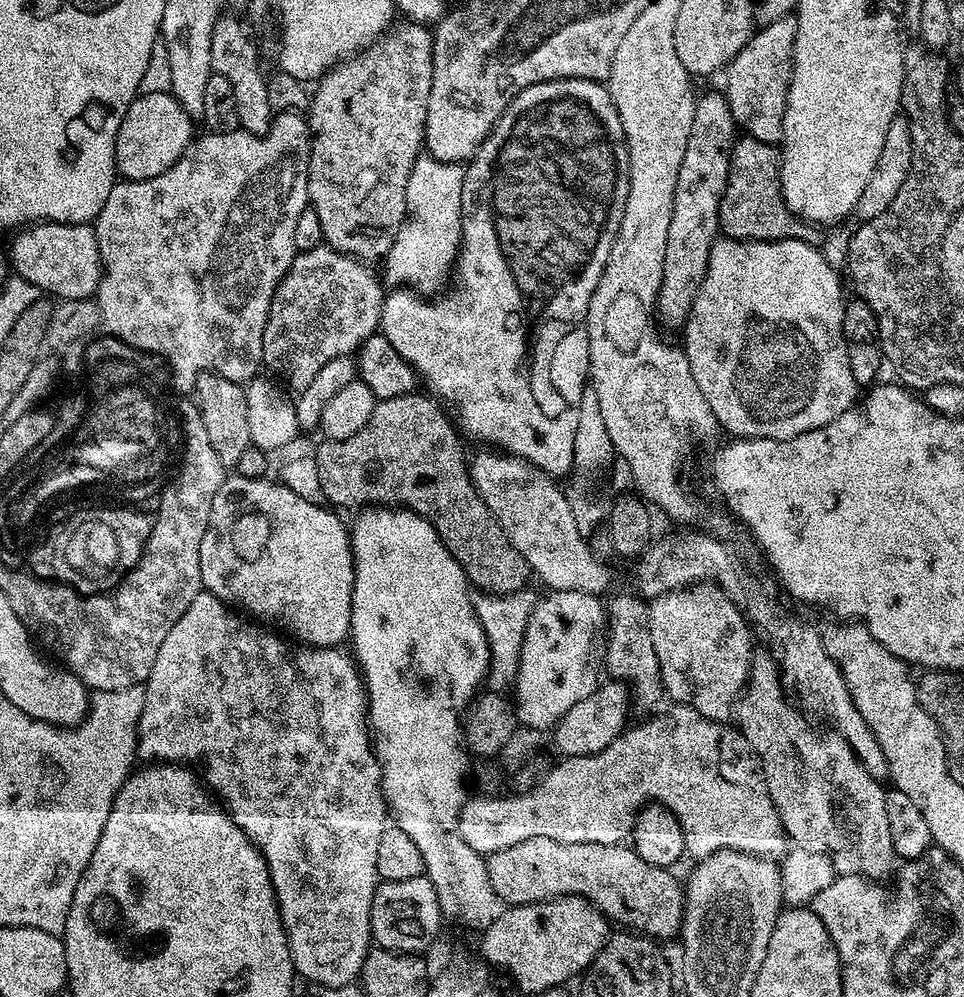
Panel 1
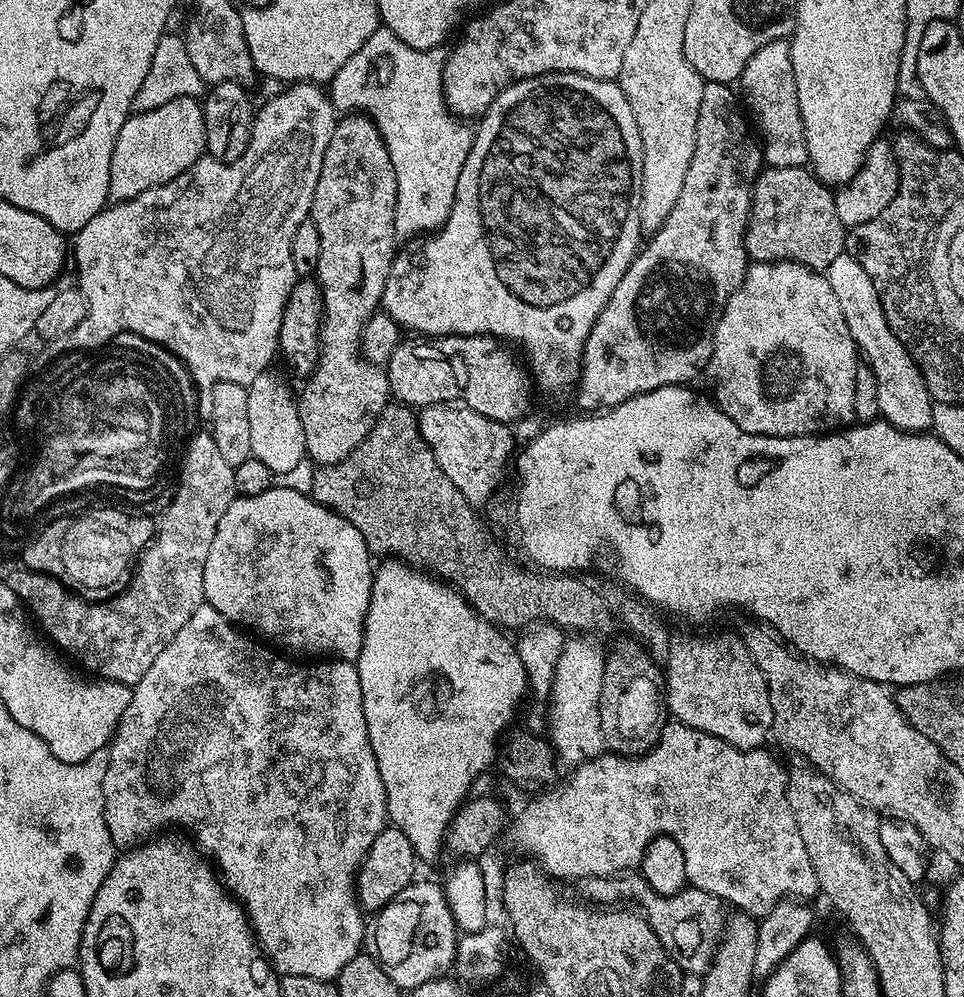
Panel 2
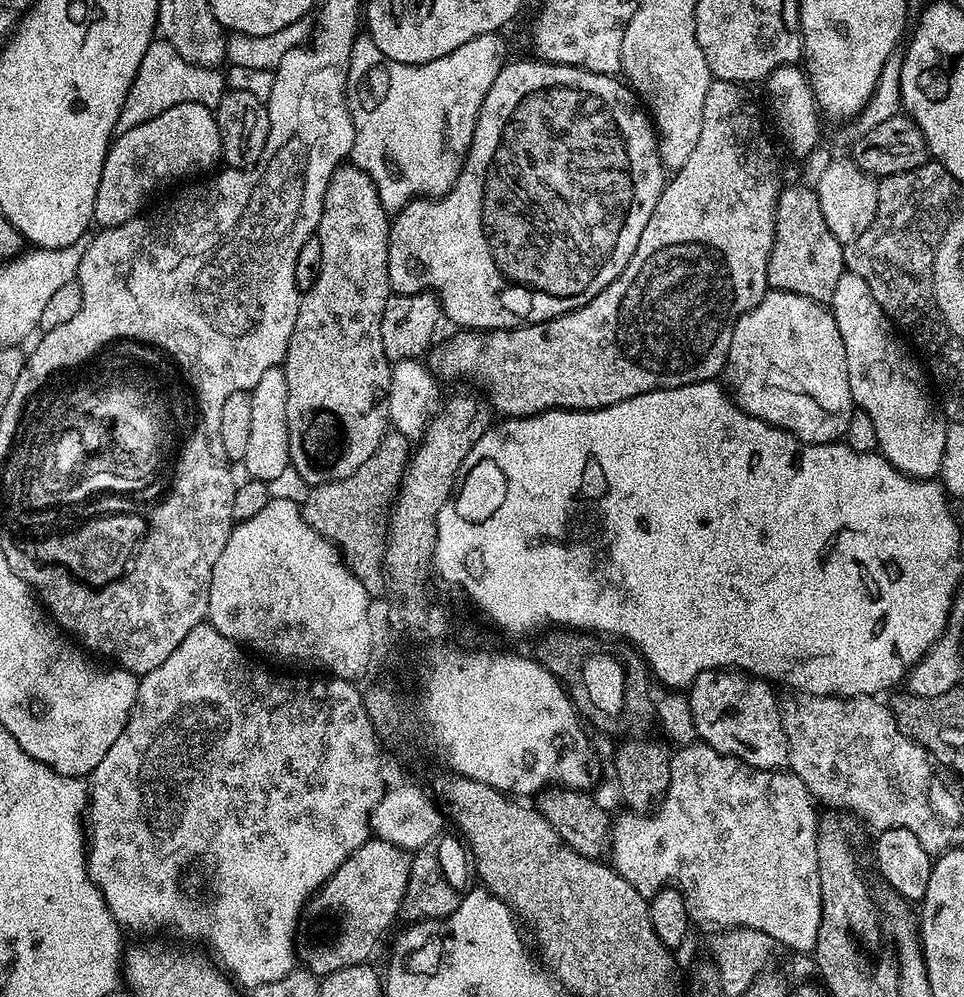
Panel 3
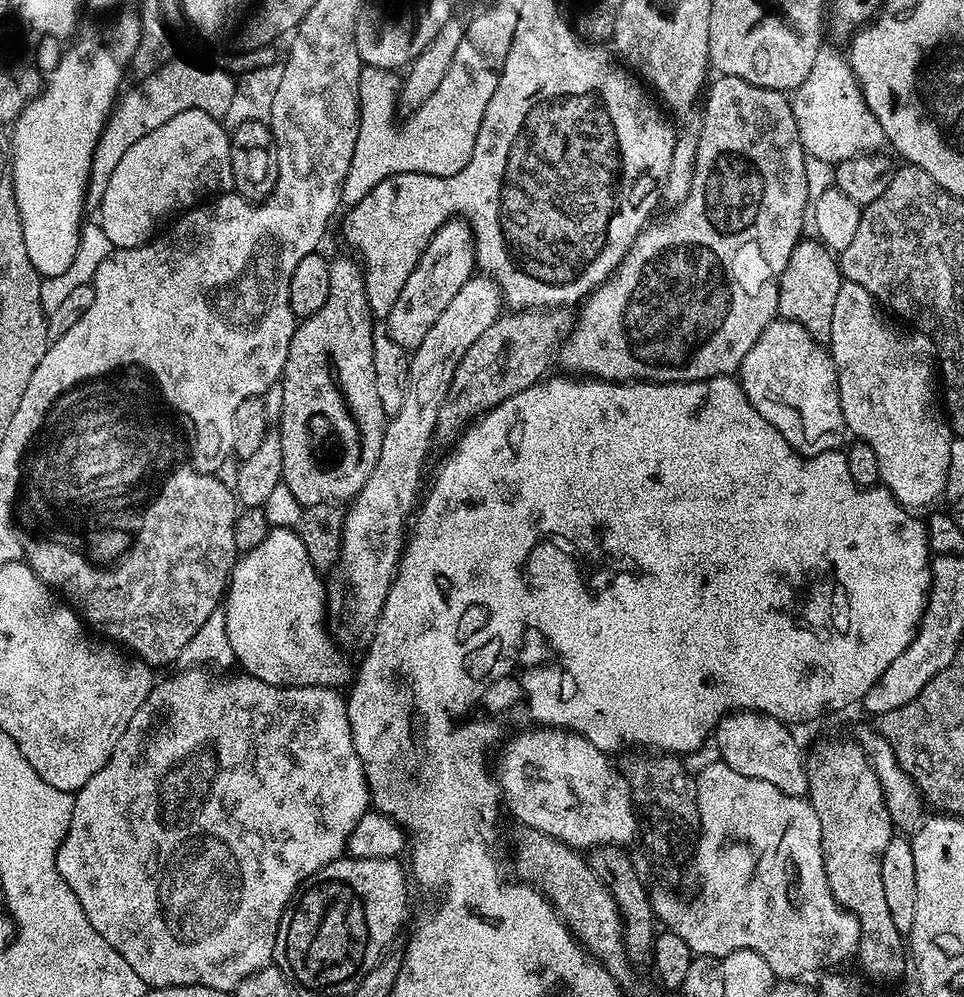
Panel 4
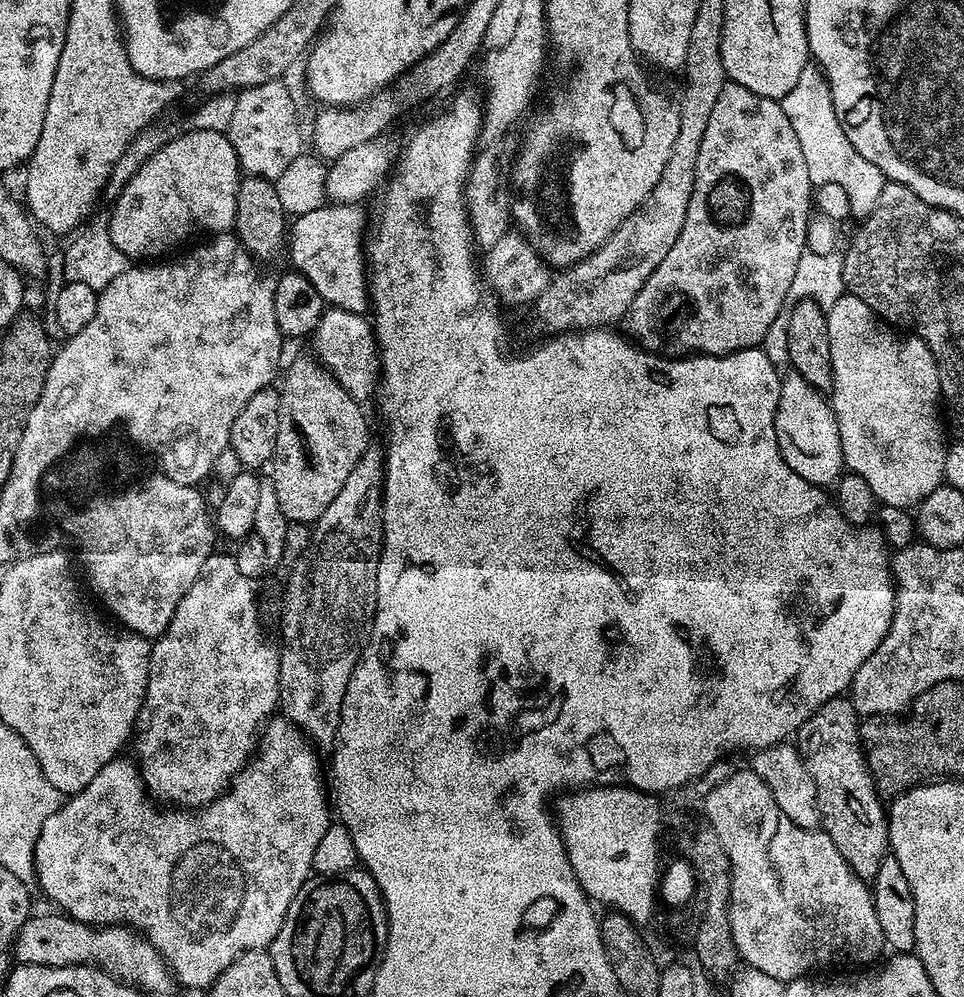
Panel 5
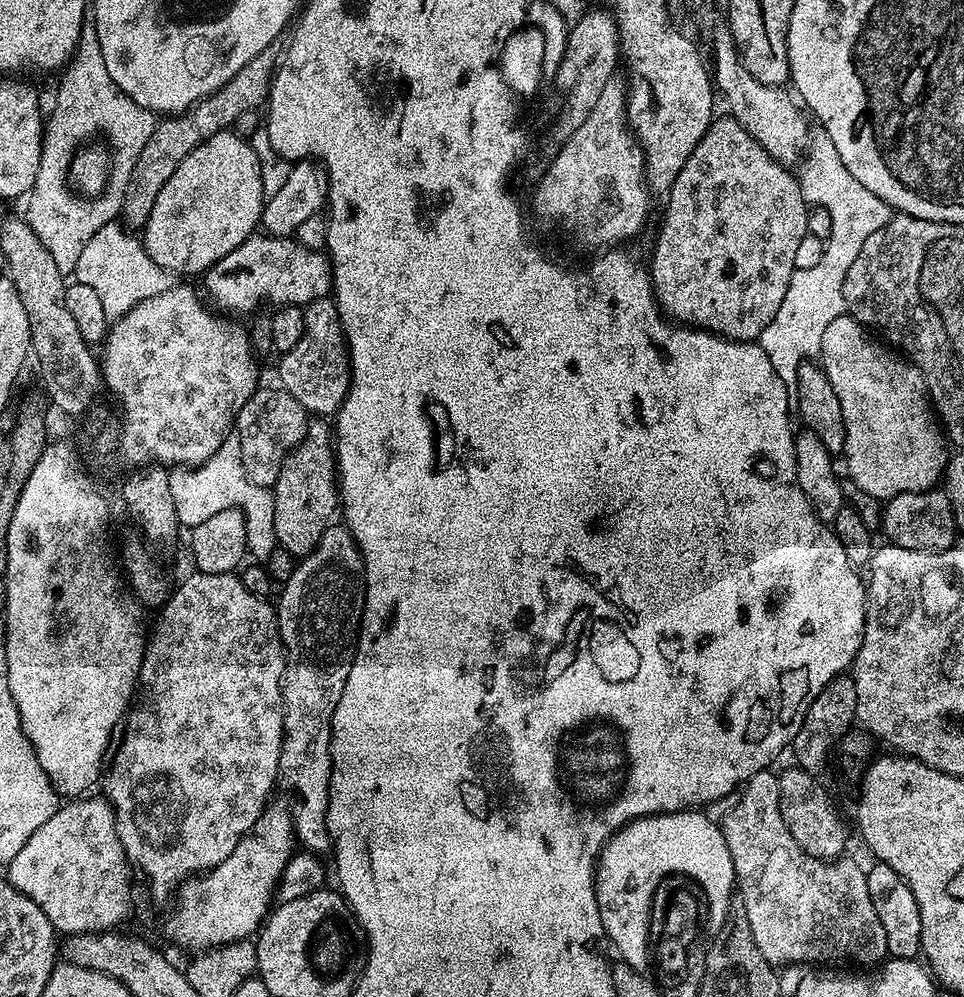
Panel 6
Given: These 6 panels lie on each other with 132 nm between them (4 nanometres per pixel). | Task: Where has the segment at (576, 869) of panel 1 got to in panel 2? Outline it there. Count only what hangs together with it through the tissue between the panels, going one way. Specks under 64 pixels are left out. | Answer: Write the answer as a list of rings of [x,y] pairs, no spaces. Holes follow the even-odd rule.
[[[639,874],[590,876],[580,880],[578,887],[581,892],[579,895],[585,901],[597,906],[616,906],[621,902],[631,902],[635,905],[648,919],[648,925],[654,930],[654,934],[658,934],[658,942],[662,942],[670,958],[674,958],[681,973],[688,975],[689,972],[690,975],[700,978],[712,965],[726,923],[726,905],[714,894],[706,894],[706,890],[685,886],[678,894],[663,896],[655,892]]]

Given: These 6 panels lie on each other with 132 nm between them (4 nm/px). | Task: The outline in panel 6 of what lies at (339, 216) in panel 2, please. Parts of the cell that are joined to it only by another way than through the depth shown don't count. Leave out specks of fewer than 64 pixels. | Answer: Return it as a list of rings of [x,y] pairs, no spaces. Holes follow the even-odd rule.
[[[312,422],[309,423],[308,433],[304,435],[304,440],[298,447],[293,450],[293,452],[288,453],[287,458],[284,460],[284,465],[282,466],[282,470],[278,476],[278,482],[271,489],[270,495],[270,503],[272,505],[272,509],[274,510],[274,534],[276,535],[277,545],[292,558],[303,558],[309,556],[314,550],[314,546],[318,546],[318,542],[322,538],[322,534],[329,528],[329,526],[333,523],[334,517],[332,515],[337,515],[338,512],[338,473],[336,471],[336,453],[334,451],[334,436],[330,431],[329,425],[328,428],[324,422]]]

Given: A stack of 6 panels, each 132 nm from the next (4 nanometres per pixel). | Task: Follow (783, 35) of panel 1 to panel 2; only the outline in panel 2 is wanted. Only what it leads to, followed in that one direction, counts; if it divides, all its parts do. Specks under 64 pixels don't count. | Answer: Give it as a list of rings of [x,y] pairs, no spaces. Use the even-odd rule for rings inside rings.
[[[783,39],[762,46],[762,50],[758,50],[754,58],[750,58],[746,70],[742,70],[738,92],[742,97],[743,107],[762,141],[763,163],[770,168],[805,167],[808,164],[808,151],[802,114],[798,110],[798,86],[794,82],[791,43]]]

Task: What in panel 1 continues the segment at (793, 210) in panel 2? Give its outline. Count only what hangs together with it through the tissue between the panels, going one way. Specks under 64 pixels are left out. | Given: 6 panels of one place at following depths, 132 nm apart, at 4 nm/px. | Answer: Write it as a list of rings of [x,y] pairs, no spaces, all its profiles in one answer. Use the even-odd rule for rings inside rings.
[[[747,134],[737,139],[730,154],[728,185],[720,199],[720,232],[729,240],[801,240],[807,244],[819,245],[821,229],[817,225],[792,215],[786,206],[780,181],[782,152],[777,145],[758,142],[758,138]]]

